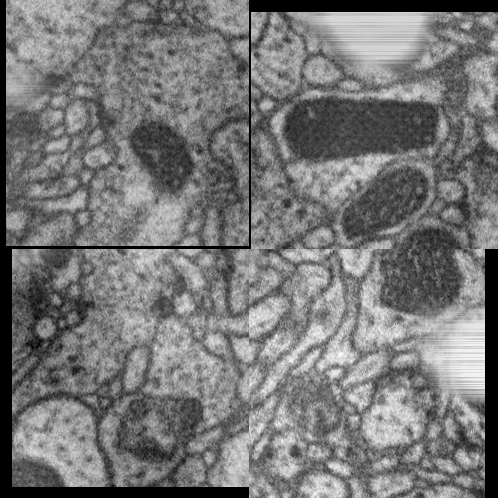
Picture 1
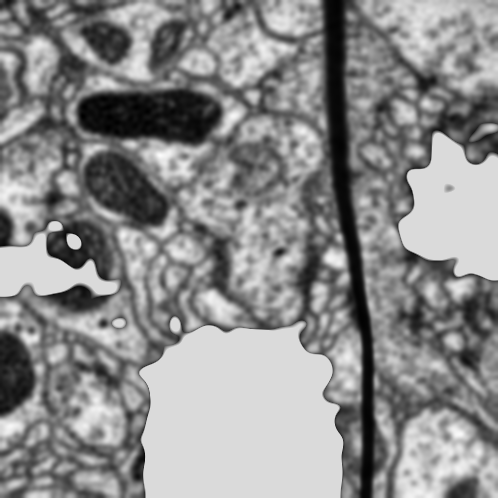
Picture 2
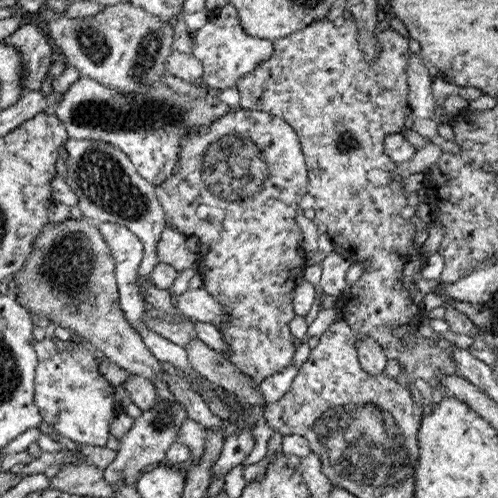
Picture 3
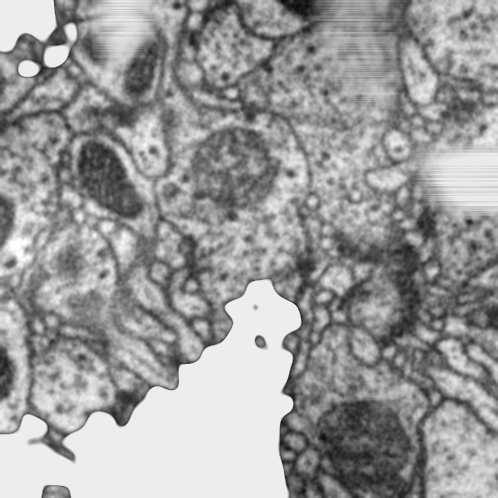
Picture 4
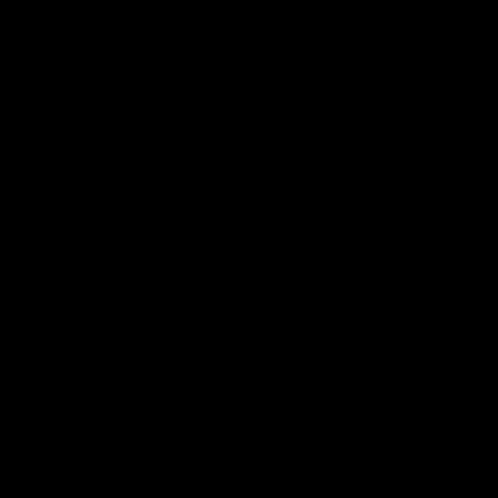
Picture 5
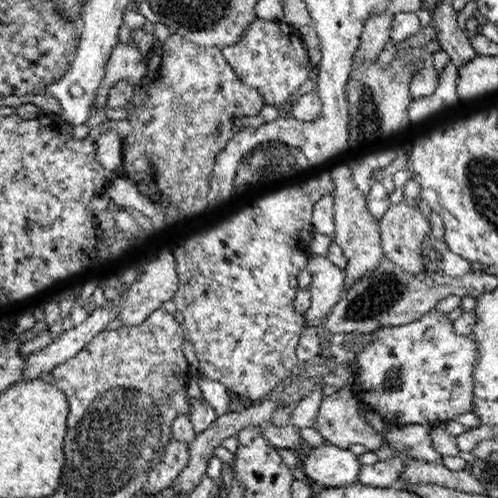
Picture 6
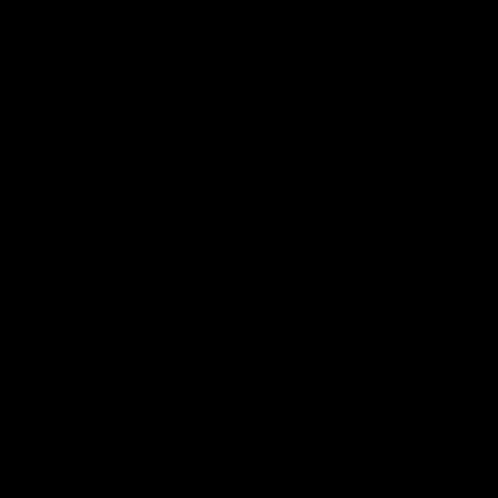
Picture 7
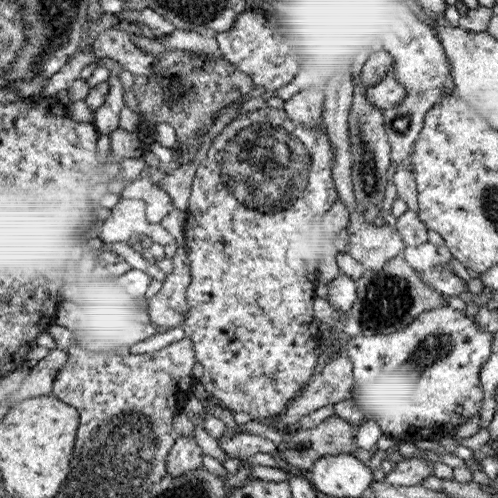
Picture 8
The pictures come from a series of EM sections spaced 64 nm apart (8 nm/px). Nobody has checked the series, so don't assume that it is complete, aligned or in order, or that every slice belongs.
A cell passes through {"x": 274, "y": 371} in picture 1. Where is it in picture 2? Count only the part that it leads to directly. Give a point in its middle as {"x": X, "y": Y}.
{"x": 162, "y": 309}

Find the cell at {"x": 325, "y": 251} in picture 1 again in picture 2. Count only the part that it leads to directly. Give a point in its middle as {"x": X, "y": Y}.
{"x": 181, "y": 249}

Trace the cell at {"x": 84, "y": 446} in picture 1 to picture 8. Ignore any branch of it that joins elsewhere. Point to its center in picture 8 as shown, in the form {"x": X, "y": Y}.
{"x": 32, "y": 447}

